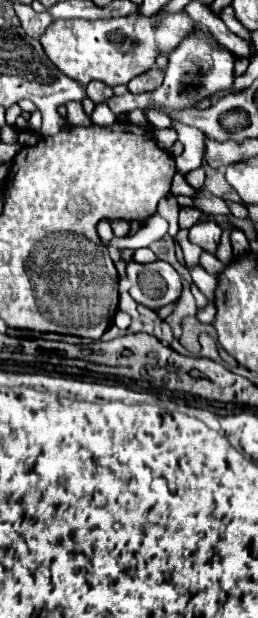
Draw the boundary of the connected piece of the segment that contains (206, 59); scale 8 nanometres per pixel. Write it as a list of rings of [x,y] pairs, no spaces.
[[[194,24],[192,32],[188,36],[182,38],[182,42],[168,54],[168,66],[166,66],[166,78],[164,78],[164,84],[160,88],[156,88],[154,92],[142,92],[142,94],[124,94],[124,96],[112,96],[106,100],[106,104],[110,106],[110,110],[114,114],[122,114],[122,112],[130,112],[134,108],[146,108],[148,104],[150,106],[158,106],[166,112],[178,112],[178,110],[186,110],[186,108],[196,108],[196,104],[220,90],[226,90],[226,88],[232,88],[234,84],[234,72],[232,72],[232,52],[222,46],[208,30],[204,30],[200,24]]]

